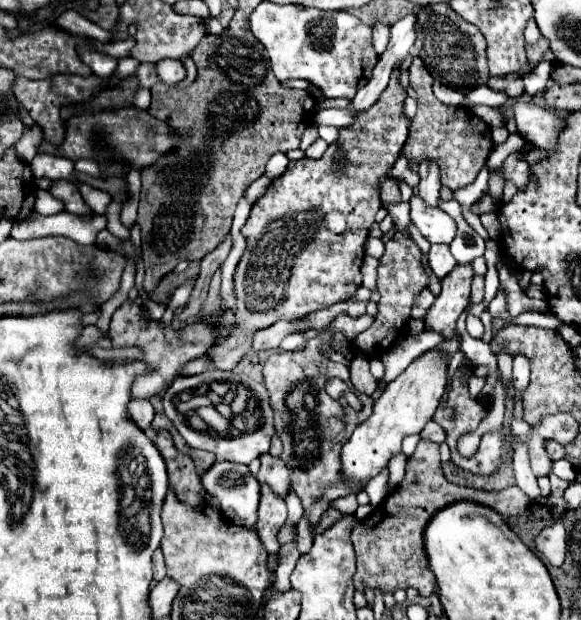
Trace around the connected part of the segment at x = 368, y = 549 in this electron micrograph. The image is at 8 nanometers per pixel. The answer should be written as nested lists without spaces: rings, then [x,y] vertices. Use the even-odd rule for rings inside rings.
[[[419,441],[415,455],[407,461],[405,479],[383,499],[383,505],[379,505],[367,519],[359,521],[353,527],[351,543],[357,557],[355,589],[363,591],[365,587],[381,587],[383,593],[393,593],[397,587],[415,587],[419,595],[429,597],[435,589],[435,575],[431,573],[427,563],[423,533],[431,517],[441,511],[443,505],[453,505],[457,501],[487,505],[503,519],[523,515],[531,505],[531,499],[517,485],[507,487],[499,493],[489,493],[449,483],[441,469],[439,445],[433,441]]]

